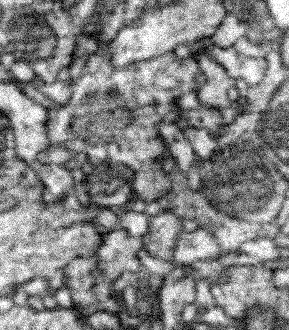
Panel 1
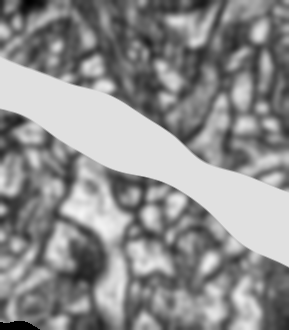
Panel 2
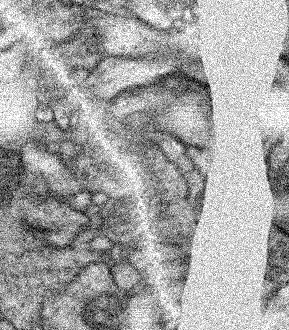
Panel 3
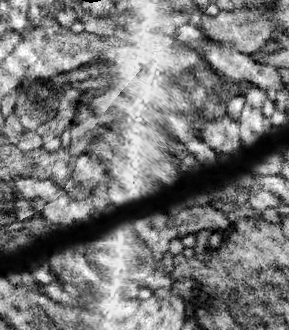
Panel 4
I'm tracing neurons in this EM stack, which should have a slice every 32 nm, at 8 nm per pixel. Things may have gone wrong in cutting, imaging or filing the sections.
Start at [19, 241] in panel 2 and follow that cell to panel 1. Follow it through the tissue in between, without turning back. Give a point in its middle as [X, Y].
[264, 249]

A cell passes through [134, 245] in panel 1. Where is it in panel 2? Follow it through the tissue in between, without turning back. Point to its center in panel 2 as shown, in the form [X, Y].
[95, 66]

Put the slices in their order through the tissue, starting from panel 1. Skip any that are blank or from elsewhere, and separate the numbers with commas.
1, 3, 4, 2

